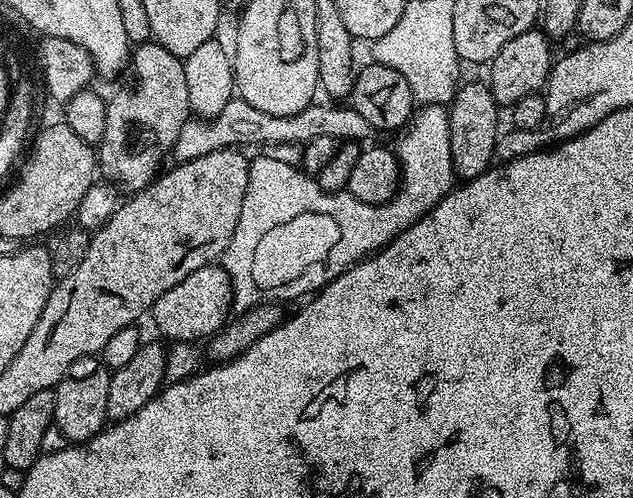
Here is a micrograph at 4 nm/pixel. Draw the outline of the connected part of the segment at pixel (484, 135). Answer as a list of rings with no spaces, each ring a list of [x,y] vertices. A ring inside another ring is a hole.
[[[464,82],[457,87],[456,97],[451,104],[447,105],[447,110],[453,173],[461,181],[472,180],[493,163],[496,154],[496,138],[498,129],[501,127],[499,126],[501,109],[487,83]]]

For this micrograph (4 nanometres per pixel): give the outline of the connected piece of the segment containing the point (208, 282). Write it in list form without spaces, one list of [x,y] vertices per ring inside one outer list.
[[[213,262],[194,270],[194,274],[186,274],[178,286],[170,286],[152,305],[150,316],[156,319],[162,335],[176,340],[172,342],[200,342],[196,340],[211,338],[224,327],[231,307],[232,280],[224,267]]]

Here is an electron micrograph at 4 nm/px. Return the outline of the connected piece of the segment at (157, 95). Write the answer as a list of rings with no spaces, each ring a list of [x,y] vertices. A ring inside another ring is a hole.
[[[147,42],[135,45],[130,52],[130,72],[131,68],[132,88],[118,93],[113,100],[107,101],[106,130],[98,145],[98,168],[105,181],[119,186],[125,193],[128,191],[128,194],[135,194],[161,175],[160,163],[163,162],[167,152],[169,155],[175,149],[176,139],[182,132],[182,126],[190,118],[192,106],[189,87],[186,86],[184,60],[170,54],[170,50],[166,50],[161,44]]]

